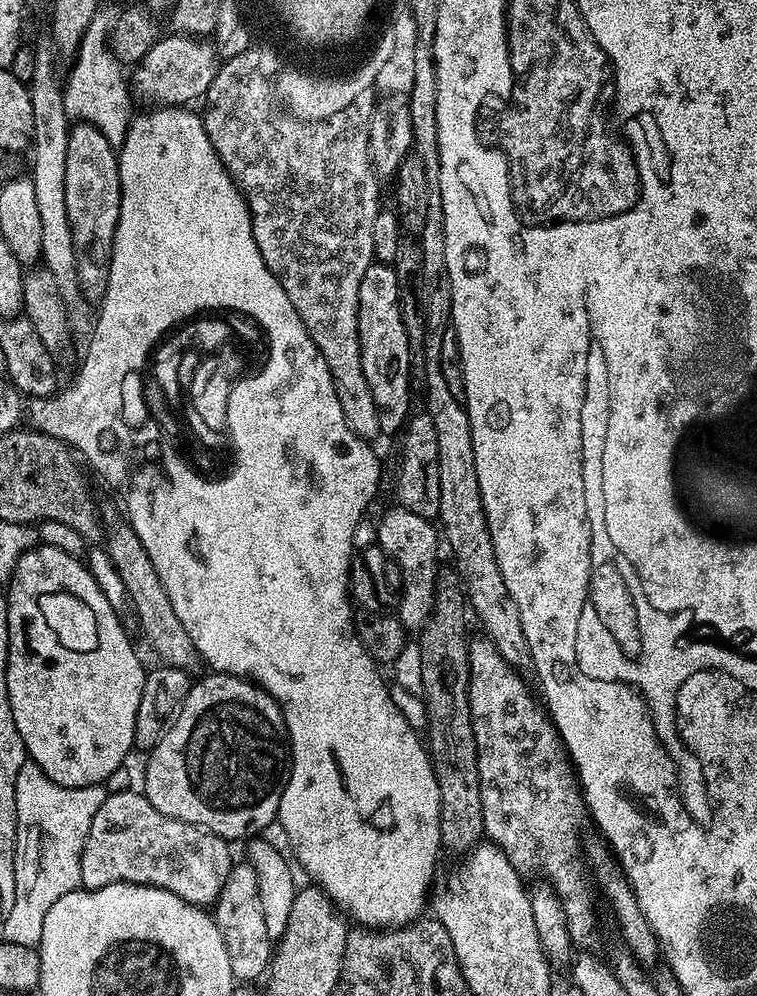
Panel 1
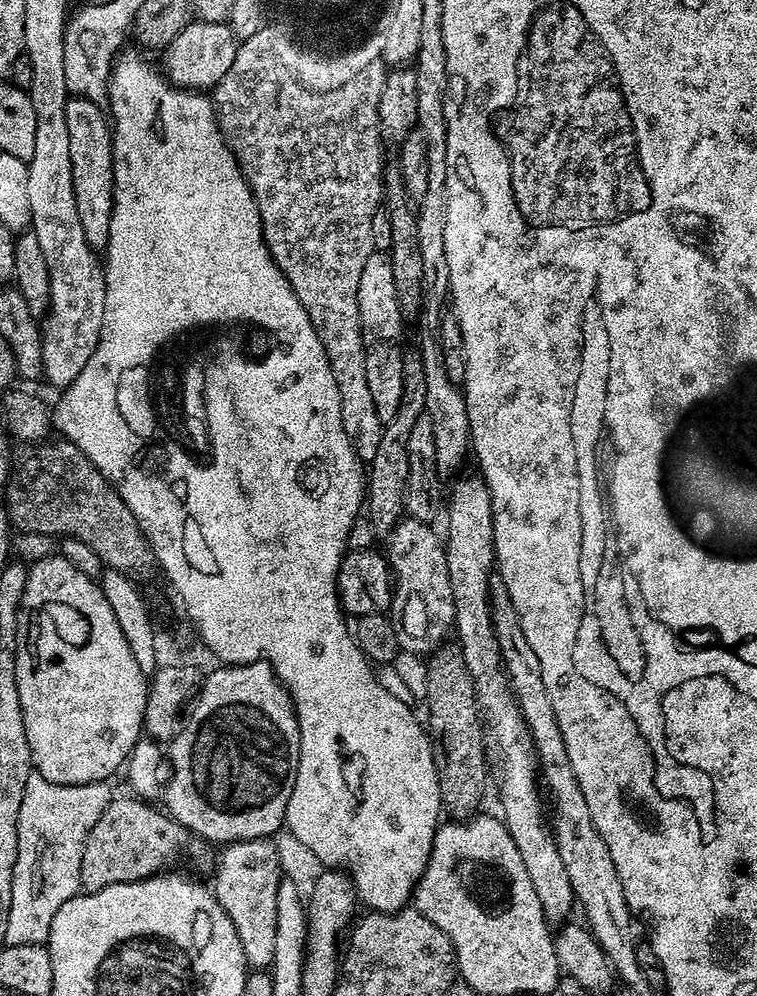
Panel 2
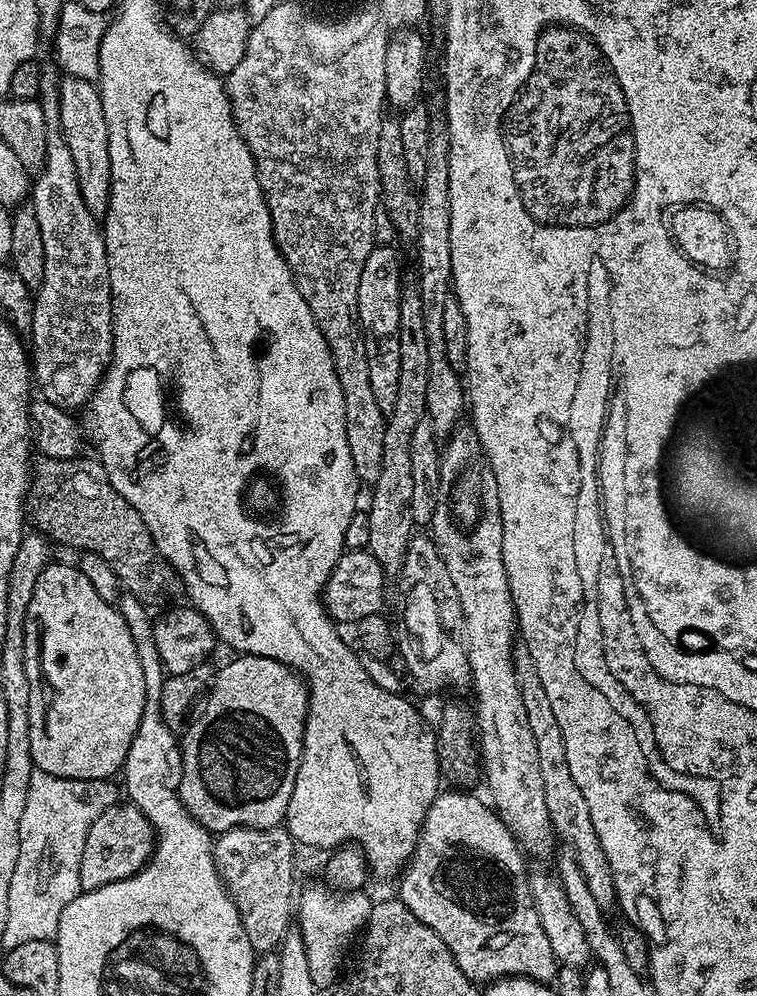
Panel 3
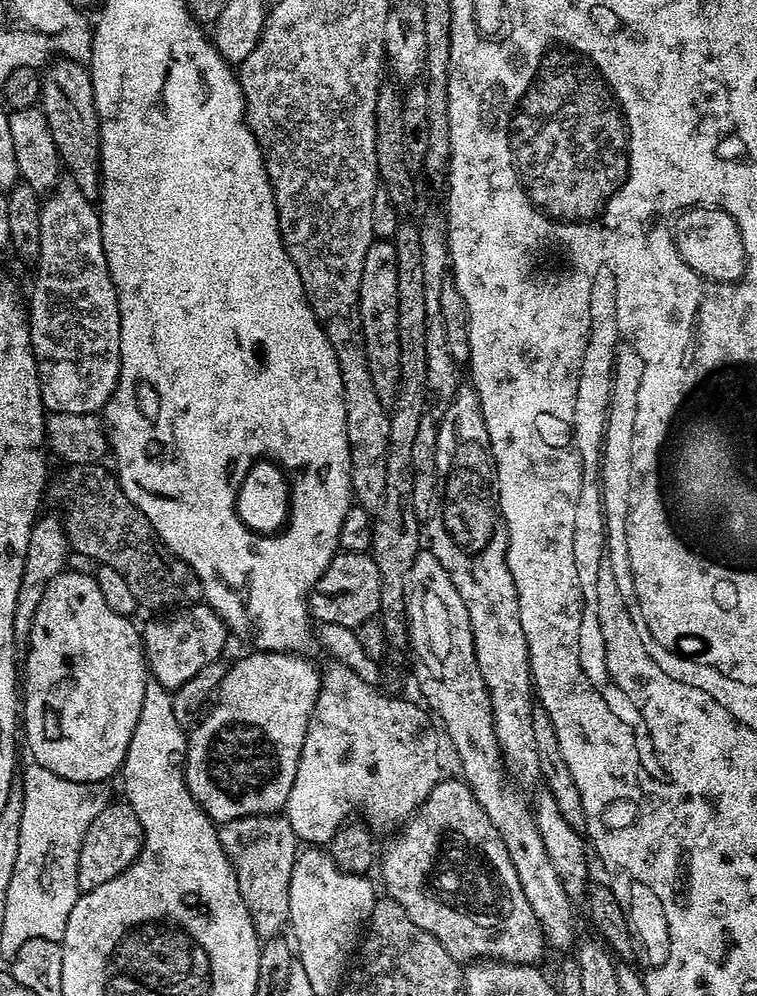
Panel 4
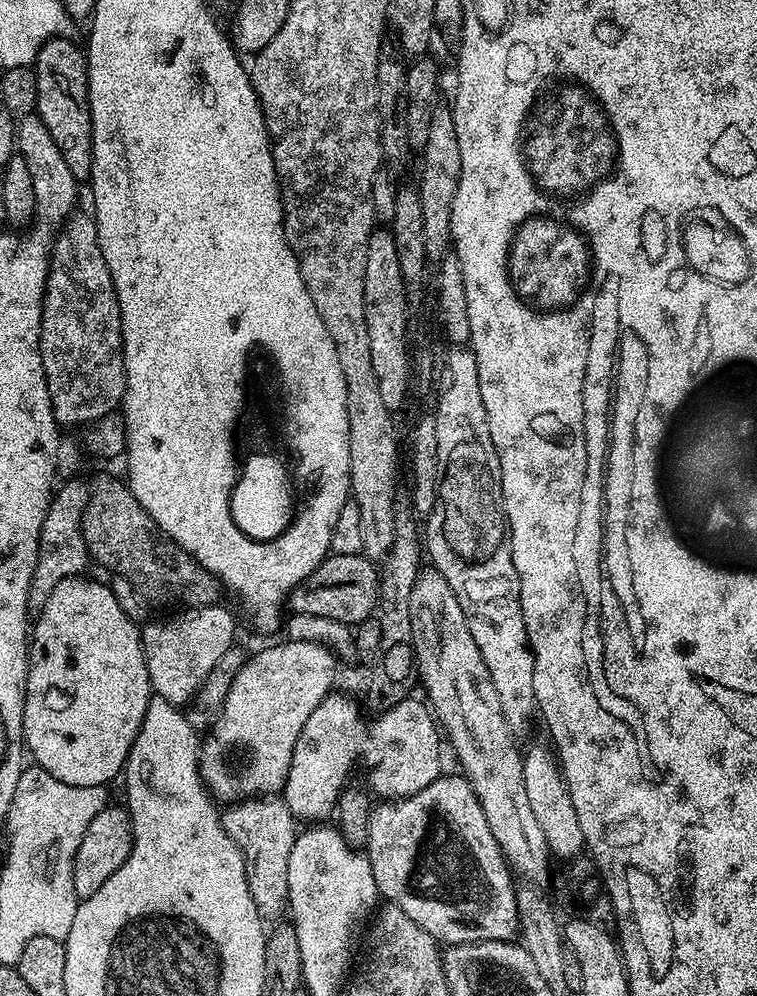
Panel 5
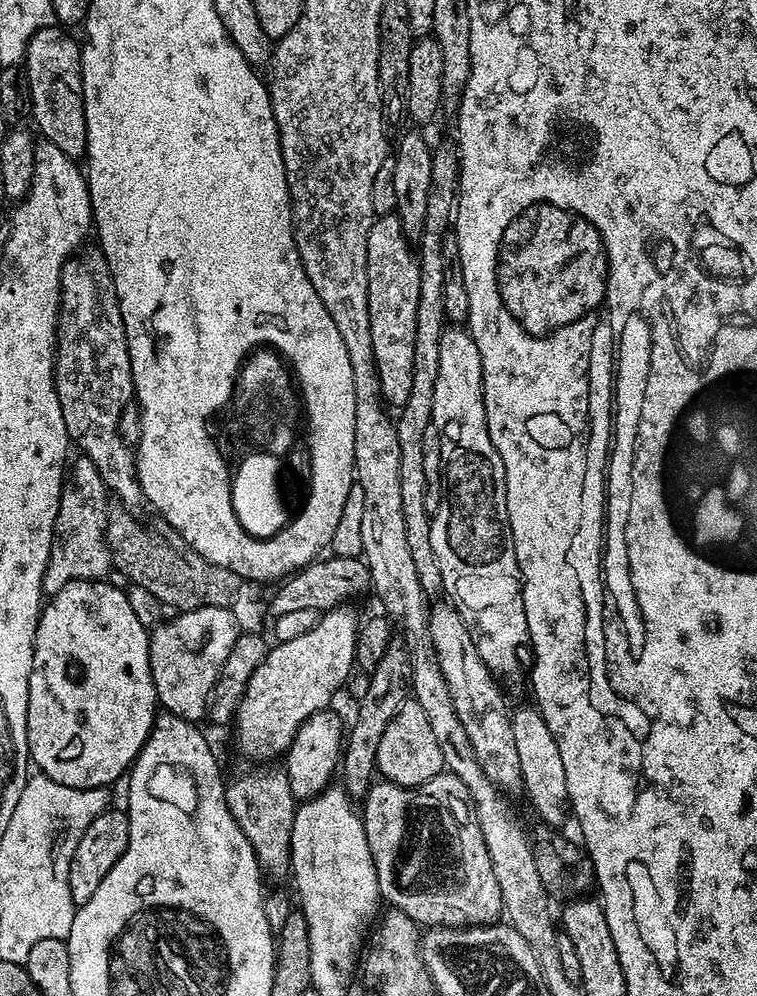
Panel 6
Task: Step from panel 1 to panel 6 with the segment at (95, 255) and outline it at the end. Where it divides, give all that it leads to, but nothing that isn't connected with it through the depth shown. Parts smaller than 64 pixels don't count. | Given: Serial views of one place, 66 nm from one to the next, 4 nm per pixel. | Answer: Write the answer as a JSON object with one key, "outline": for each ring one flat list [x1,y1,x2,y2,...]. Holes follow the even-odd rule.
{"outline":[[49,26,47,28,40,28,35,34,30,38,30,42,28,43,28,51,24,53,24,59,22,61,22,67,25,72,28,74,28,81,30,82,30,94,32,95,32,110,30,113,31,119,36,119,36,124,40,127,40,132,45,141,49,144,53,144,54,146,58,146,58,150,62,150,62,154,66,154,67,156,71,156,73,158,80,158,87,153,88,143,86,142,86,114,84,113,84,80,80,77,80,50,81,45,79,43,76,44,71,40,70,37,67,36,64,32,65,29,60,26]]}

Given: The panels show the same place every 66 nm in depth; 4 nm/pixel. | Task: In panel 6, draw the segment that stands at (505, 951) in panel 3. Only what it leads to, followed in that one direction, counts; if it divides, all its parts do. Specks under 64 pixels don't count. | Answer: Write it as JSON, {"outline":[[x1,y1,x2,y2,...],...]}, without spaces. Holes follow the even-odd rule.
{"outline":[[441,774,430,778,425,784,418,785,417,788,403,788,400,784,381,779,379,782,373,783,371,790,364,796,362,819,368,845,370,846,370,854,374,858,374,870,378,874,380,895,391,907,398,909,400,912,405,912,408,917,416,921,417,925,420,926,466,928,481,924,495,924,501,919,504,911,502,891,499,890,498,880,494,876,494,866,491,865,490,854,487,852,486,842,483,841,482,830,479,829,474,819,473,806,470,803,467,788,458,777,451,774]]}

